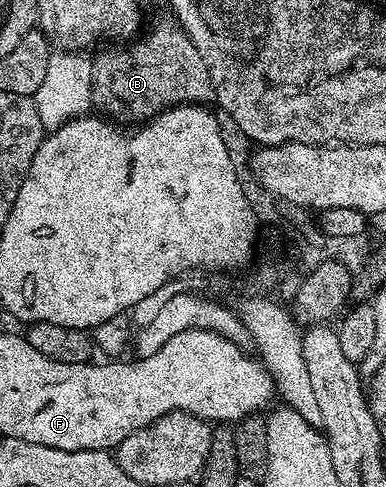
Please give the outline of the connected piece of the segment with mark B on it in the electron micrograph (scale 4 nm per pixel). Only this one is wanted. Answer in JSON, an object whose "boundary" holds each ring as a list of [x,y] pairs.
{"boundary":[[[168,17],[154,18],[148,33],[146,29],[131,43],[112,47],[116,49],[101,48],[101,53],[92,57],[92,104],[97,114],[132,127],[151,121],[176,105],[208,107],[215,102],[216,92],[214,83],[210,83],[206,59],[202,59],[183,27]]]}

